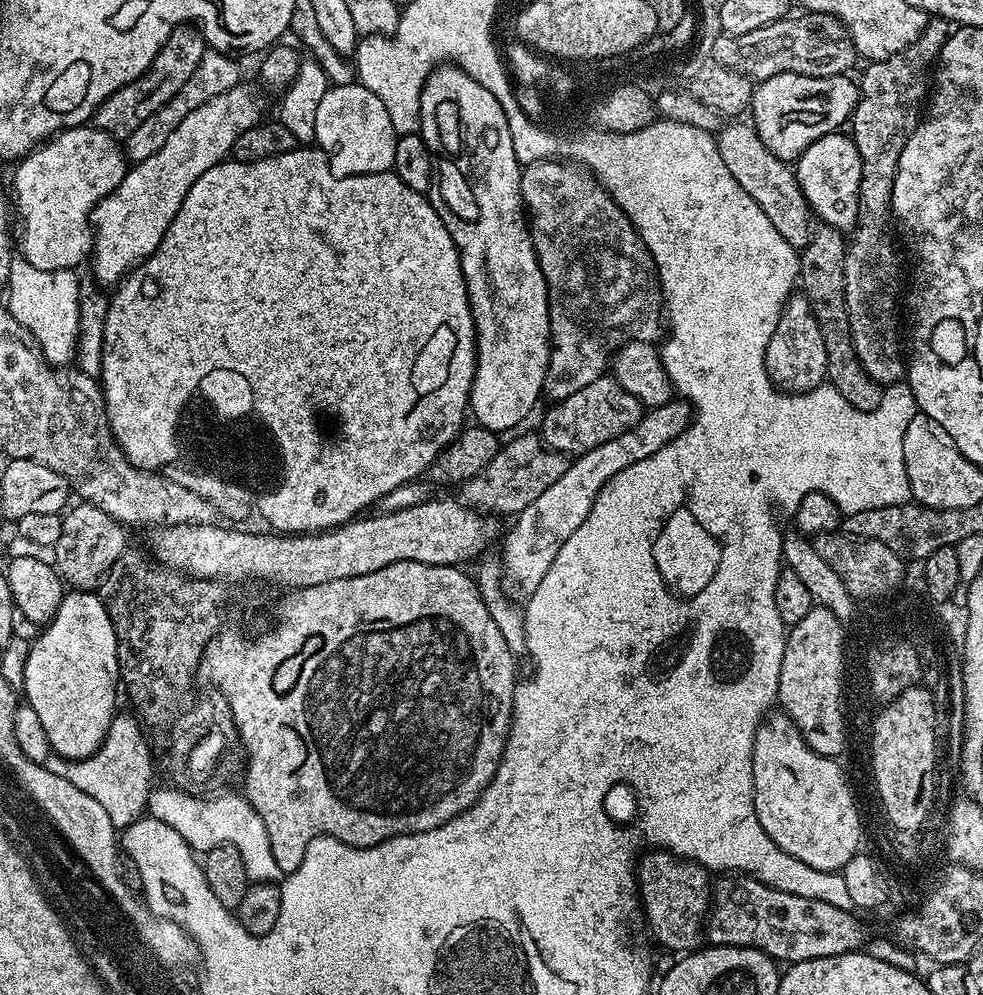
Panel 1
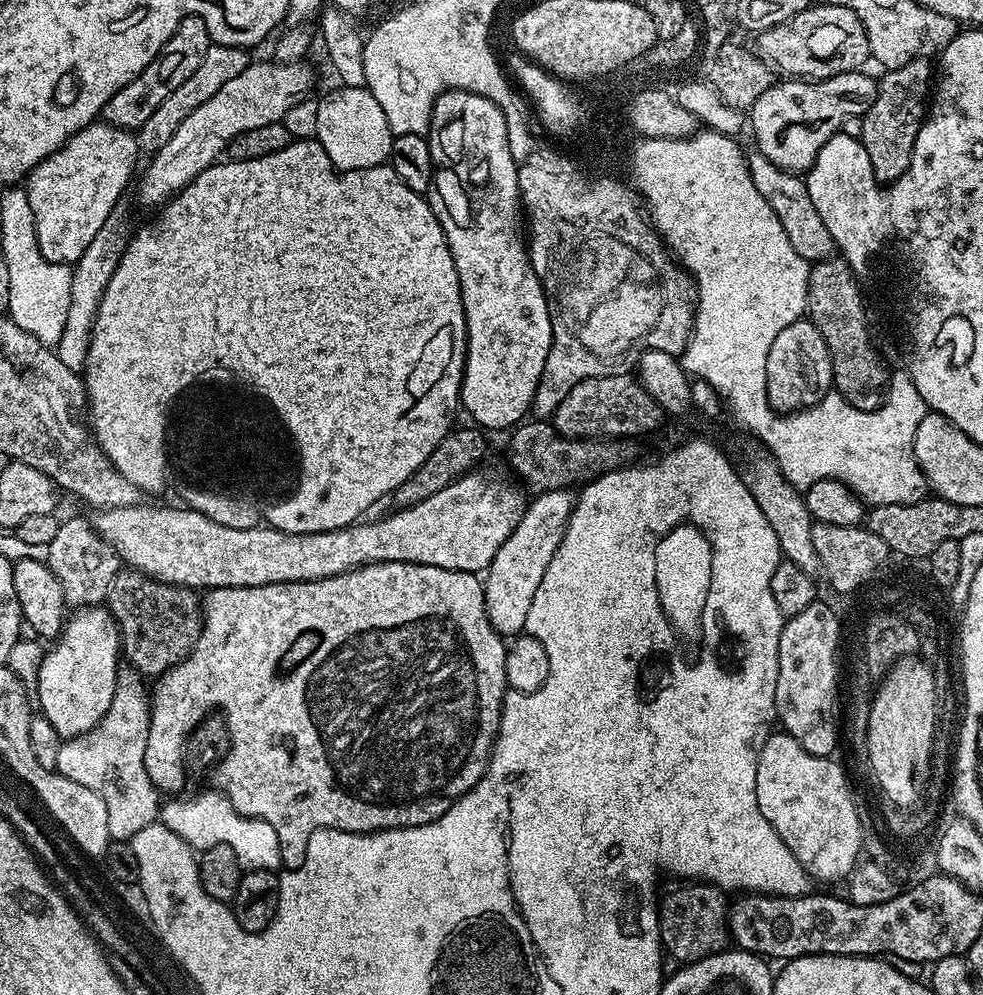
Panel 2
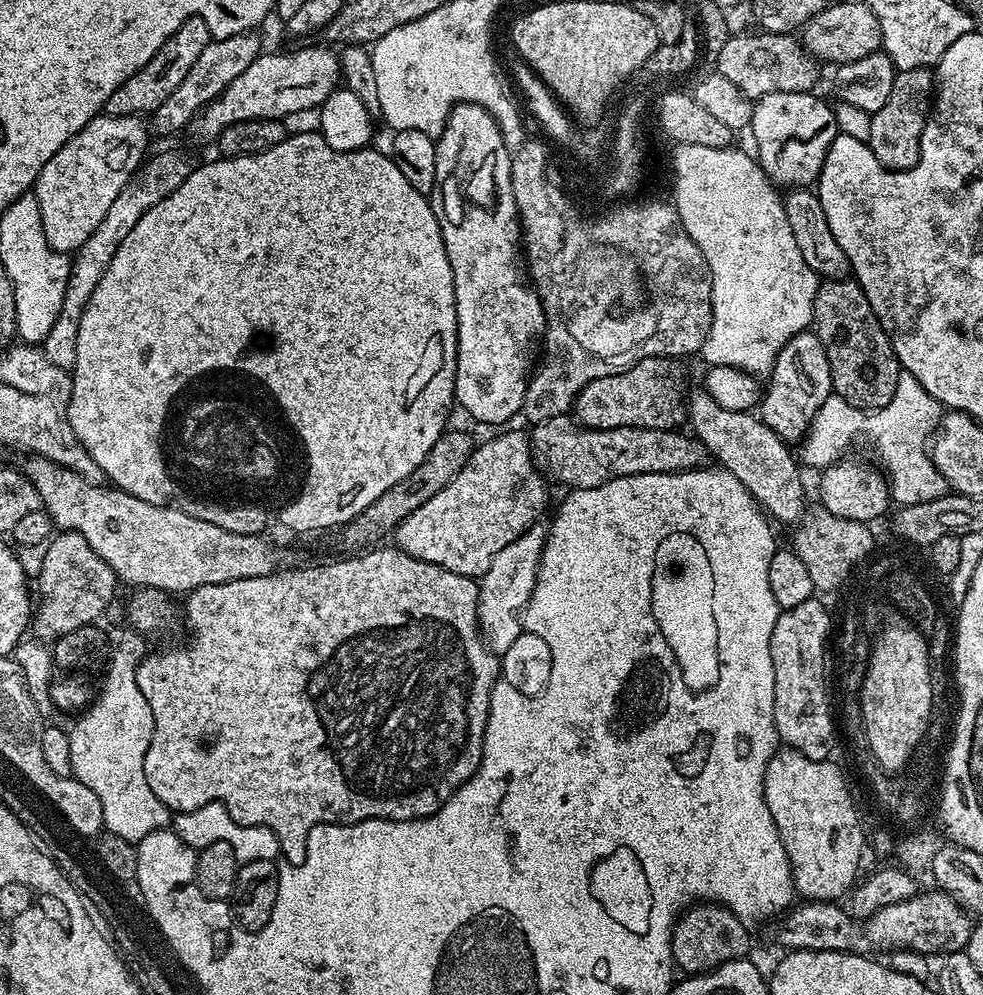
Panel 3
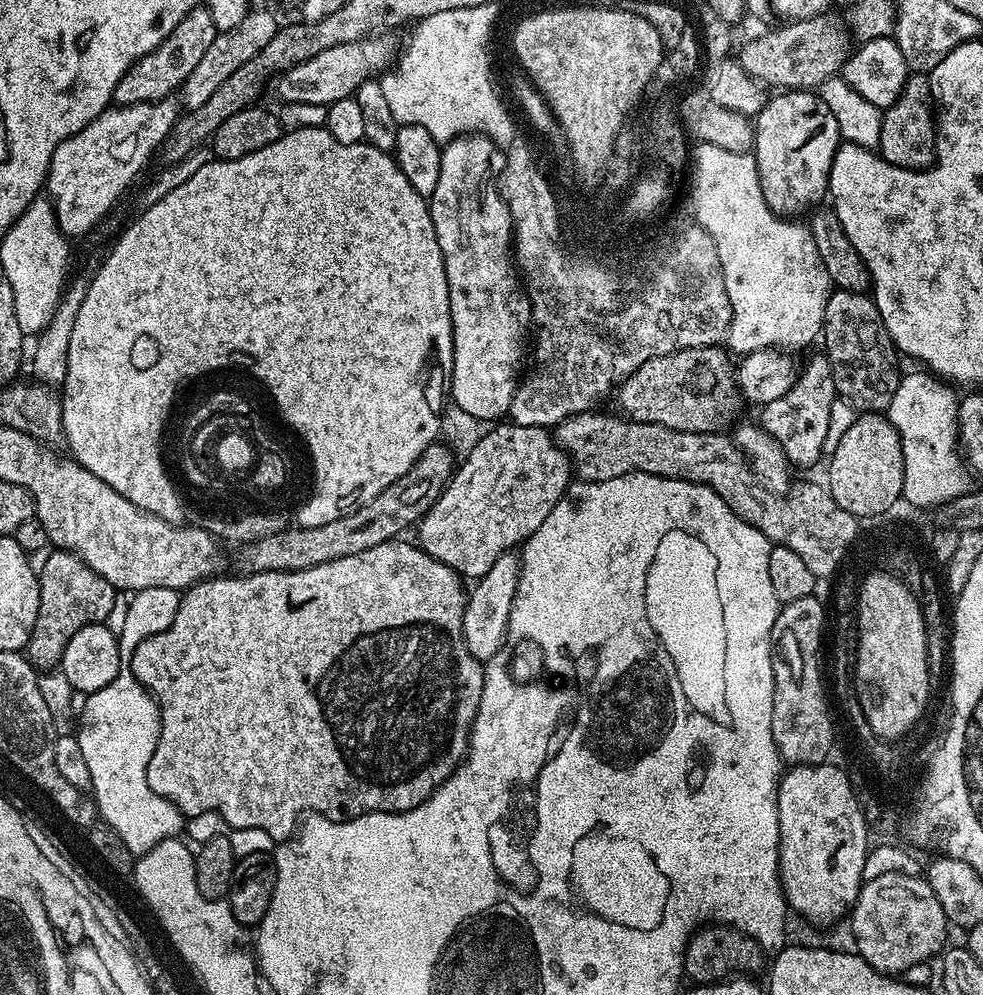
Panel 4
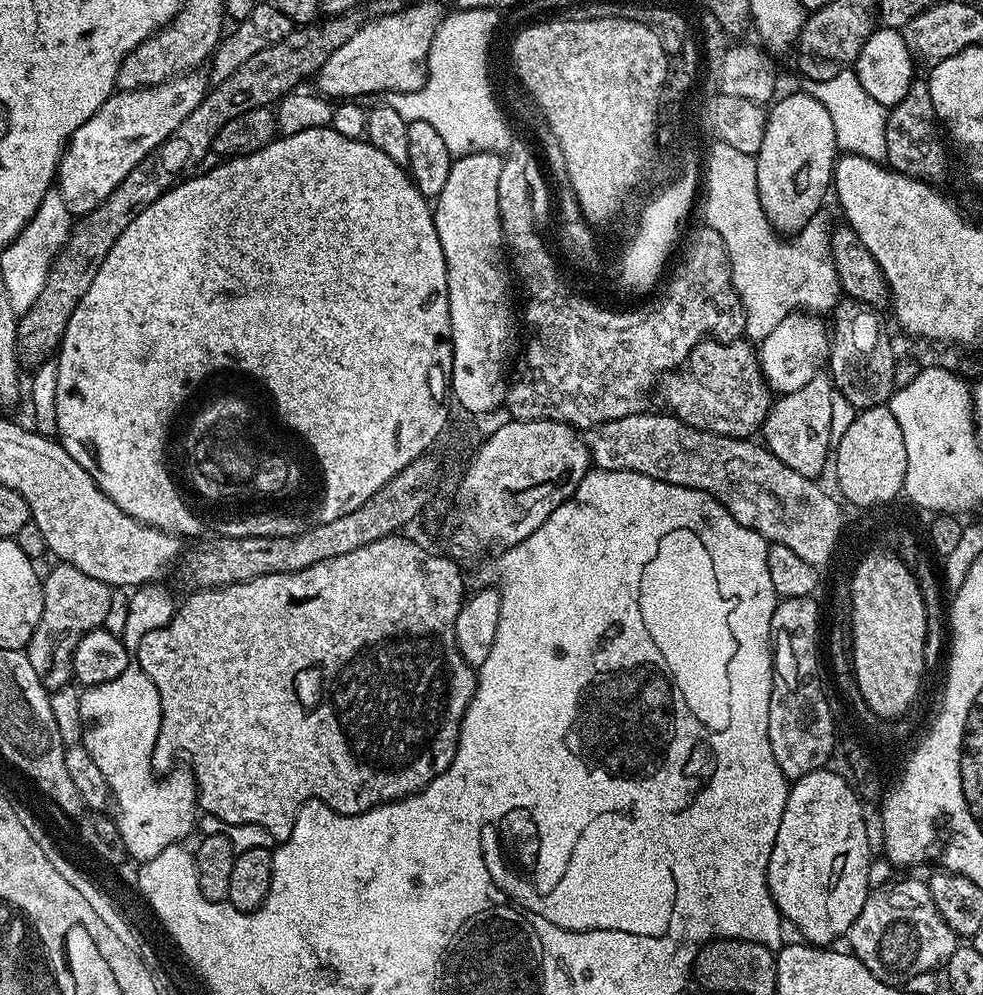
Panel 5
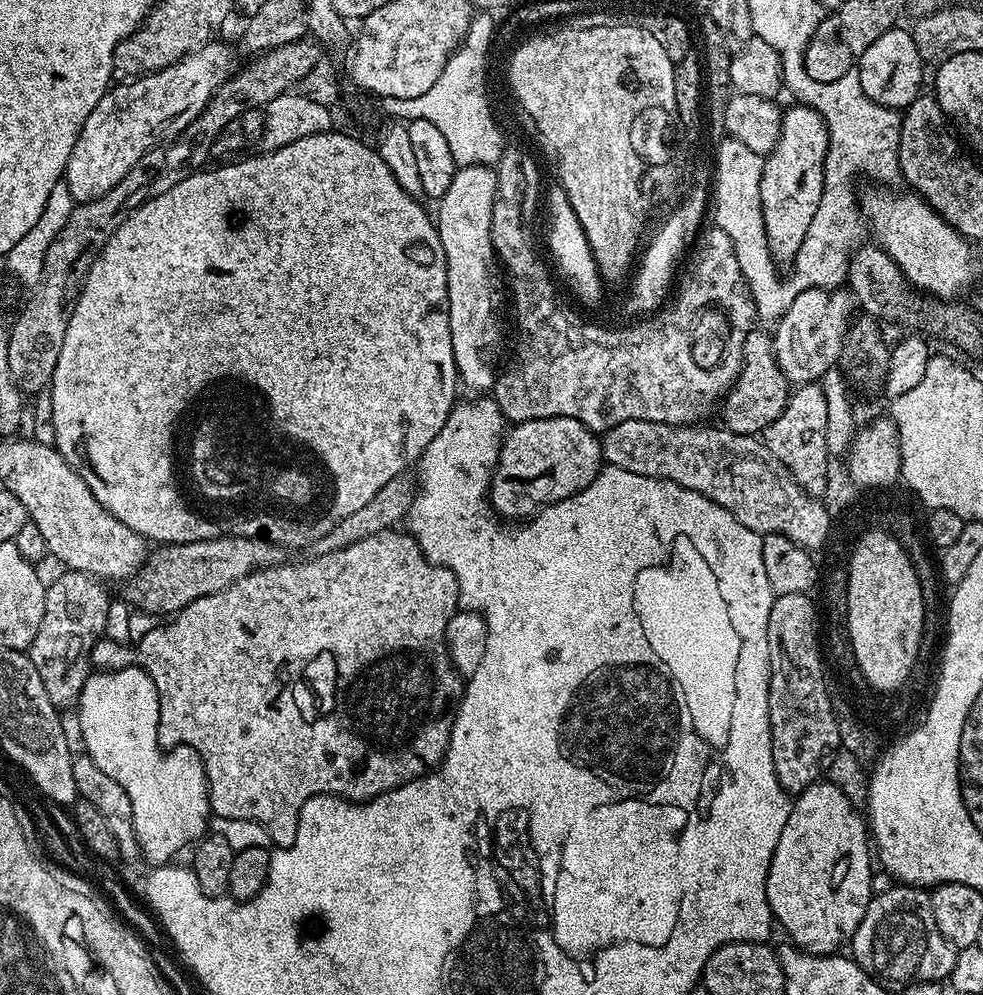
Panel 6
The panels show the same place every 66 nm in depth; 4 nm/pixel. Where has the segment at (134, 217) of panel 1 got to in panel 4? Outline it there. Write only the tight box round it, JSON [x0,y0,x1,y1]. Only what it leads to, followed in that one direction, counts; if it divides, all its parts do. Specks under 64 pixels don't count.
[275,34,393,106]

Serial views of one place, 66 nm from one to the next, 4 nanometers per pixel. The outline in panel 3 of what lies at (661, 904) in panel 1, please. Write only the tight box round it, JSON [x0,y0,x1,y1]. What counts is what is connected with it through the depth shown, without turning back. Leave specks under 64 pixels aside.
[672,902,752,974]

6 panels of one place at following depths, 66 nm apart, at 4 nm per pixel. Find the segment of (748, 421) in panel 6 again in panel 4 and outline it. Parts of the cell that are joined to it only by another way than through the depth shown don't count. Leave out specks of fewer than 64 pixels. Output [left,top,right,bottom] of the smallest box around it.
[614,349,737,431]

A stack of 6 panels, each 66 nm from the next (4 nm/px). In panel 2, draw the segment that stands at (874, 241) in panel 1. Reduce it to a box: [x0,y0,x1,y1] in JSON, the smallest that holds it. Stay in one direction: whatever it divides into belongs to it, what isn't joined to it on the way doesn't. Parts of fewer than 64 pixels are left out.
[858,58,934,186]

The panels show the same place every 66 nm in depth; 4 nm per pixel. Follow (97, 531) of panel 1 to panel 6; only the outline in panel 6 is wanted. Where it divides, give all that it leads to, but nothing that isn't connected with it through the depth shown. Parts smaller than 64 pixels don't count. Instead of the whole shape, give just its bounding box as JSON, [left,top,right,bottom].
[26,570,110,710]

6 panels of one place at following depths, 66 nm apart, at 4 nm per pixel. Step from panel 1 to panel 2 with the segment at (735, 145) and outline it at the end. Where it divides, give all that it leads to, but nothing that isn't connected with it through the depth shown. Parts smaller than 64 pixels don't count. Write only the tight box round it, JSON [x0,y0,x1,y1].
[746,151,834,262]

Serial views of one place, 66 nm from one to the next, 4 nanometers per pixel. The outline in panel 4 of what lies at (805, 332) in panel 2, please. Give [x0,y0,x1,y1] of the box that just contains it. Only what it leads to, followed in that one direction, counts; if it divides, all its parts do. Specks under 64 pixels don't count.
[758,355,838,469]

